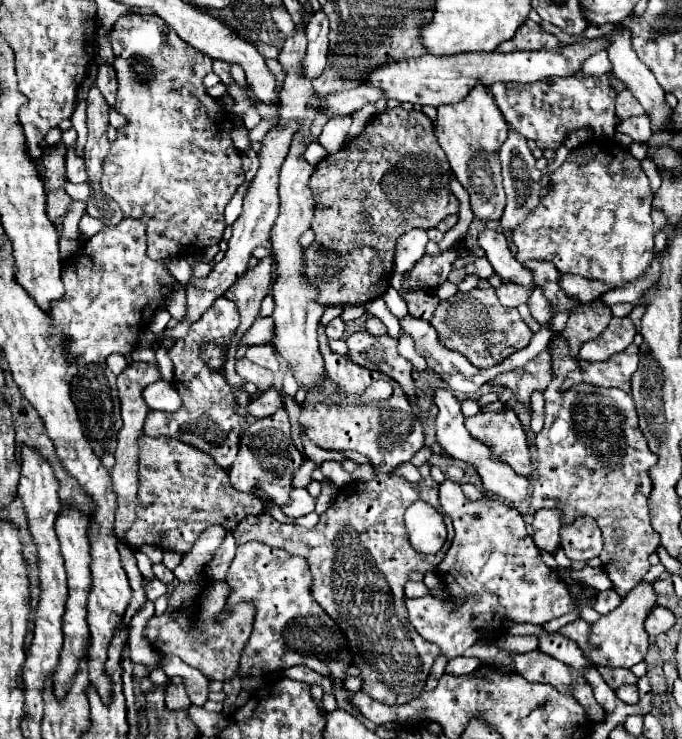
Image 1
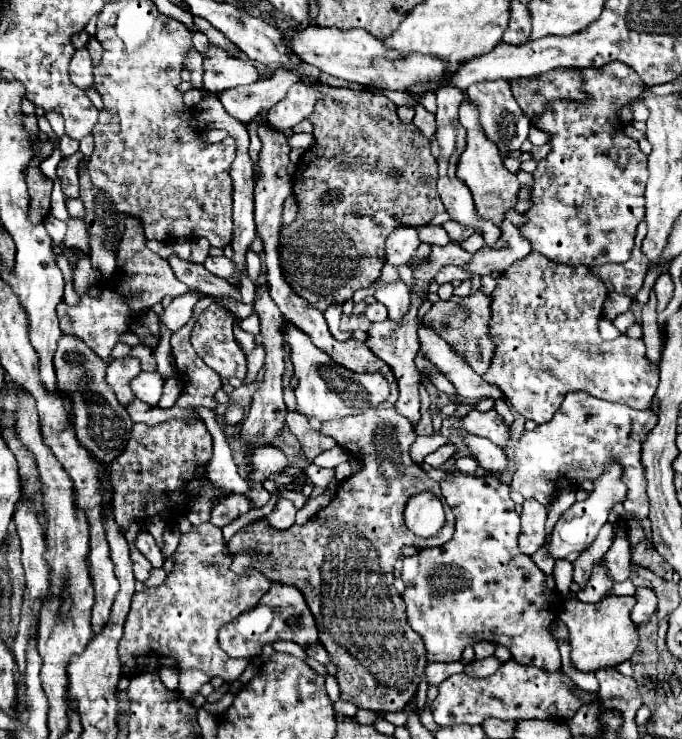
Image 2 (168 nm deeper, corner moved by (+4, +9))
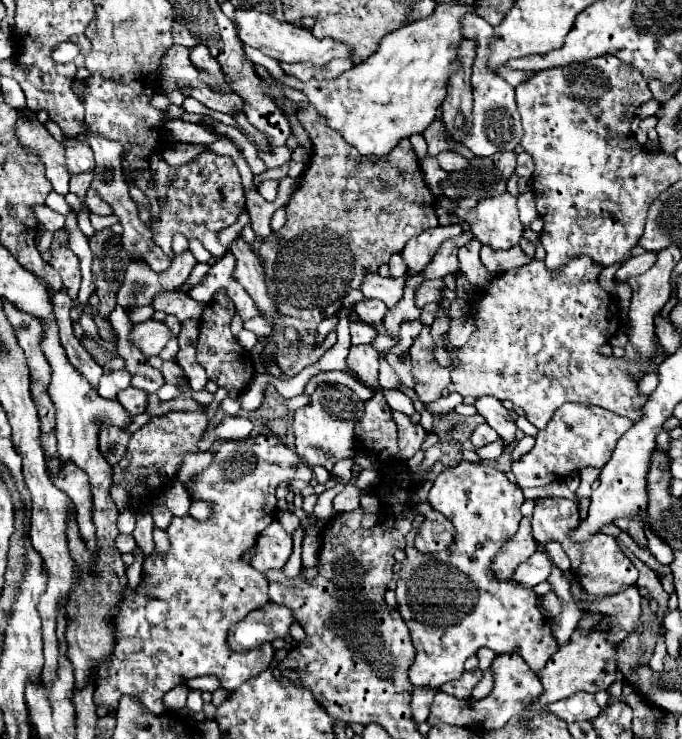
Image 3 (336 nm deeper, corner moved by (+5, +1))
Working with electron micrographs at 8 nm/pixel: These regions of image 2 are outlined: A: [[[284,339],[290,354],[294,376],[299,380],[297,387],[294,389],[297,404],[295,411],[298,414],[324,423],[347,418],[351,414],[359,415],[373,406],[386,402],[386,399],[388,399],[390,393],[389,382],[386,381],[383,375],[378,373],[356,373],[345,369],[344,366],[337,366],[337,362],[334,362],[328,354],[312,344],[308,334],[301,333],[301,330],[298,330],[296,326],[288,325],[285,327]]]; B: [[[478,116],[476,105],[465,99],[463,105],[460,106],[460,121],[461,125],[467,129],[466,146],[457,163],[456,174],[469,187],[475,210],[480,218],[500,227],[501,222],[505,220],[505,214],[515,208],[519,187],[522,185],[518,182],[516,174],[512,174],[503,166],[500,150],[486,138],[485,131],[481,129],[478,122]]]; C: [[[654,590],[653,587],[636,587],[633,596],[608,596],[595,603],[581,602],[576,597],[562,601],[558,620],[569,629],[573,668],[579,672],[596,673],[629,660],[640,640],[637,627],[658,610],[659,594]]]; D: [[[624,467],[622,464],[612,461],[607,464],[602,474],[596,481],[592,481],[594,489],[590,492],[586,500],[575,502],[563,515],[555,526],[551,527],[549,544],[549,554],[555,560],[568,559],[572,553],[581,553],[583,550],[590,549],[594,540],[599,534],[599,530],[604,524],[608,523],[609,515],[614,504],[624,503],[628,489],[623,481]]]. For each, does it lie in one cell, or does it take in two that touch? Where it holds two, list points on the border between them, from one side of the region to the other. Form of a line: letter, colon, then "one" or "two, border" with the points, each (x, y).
A: one
B: one
C: two, border (633, 595), (635, 601), (630, 610), (629, 617), (637, 626)
D: one

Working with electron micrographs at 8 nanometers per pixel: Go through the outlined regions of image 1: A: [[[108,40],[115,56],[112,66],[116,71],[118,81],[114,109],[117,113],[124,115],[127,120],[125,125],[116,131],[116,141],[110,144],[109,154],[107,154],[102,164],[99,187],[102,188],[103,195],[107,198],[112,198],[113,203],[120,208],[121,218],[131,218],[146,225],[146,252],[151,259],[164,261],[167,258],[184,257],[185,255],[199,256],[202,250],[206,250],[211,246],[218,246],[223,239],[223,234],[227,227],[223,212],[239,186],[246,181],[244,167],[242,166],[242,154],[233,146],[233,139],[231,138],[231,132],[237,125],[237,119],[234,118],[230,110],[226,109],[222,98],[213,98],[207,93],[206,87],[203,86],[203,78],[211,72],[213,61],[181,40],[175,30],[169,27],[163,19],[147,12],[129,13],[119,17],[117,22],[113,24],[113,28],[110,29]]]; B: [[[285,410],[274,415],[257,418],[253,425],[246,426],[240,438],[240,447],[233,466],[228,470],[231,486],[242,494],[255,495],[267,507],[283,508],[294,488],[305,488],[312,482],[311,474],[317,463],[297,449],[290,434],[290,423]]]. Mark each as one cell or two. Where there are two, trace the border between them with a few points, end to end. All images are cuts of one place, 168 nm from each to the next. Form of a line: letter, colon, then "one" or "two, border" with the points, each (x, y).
A: one
B: two, border (305, 457), (293, 474), (291, 481), (294, 487)

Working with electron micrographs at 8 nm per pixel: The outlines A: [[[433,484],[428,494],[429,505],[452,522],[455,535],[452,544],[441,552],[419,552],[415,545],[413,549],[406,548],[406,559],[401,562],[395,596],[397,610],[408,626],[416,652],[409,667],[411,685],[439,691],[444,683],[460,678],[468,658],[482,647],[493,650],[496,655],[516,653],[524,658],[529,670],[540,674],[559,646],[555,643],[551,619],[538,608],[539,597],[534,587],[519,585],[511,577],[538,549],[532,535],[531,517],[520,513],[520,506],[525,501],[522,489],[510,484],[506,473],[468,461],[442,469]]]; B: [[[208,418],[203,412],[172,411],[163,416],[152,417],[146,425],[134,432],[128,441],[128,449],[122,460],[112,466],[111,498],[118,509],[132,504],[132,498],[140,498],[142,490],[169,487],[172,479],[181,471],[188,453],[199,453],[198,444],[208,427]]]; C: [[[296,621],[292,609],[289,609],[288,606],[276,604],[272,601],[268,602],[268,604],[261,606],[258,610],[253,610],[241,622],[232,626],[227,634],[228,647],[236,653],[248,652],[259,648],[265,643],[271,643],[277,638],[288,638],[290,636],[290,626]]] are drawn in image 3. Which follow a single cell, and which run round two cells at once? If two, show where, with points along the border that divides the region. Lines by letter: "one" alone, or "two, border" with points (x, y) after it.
A: two, border (523, 516), (516, 531), (491, 561), (491, 569), (497, 577), (510, 577)
B: one
C: one

